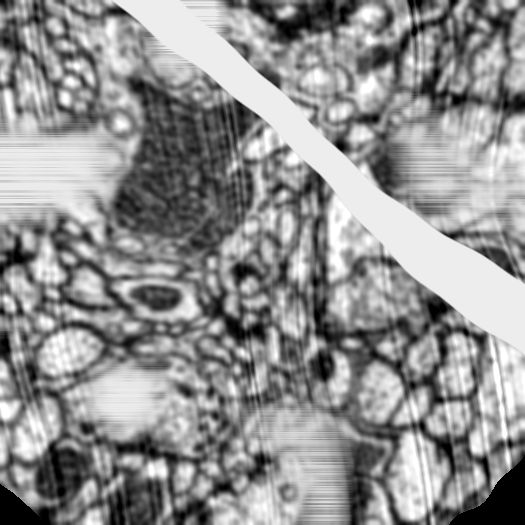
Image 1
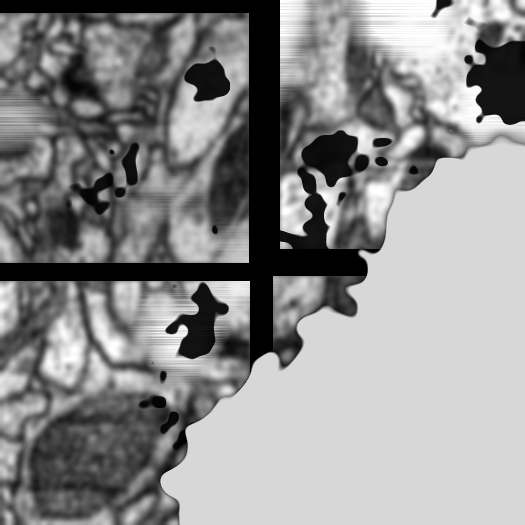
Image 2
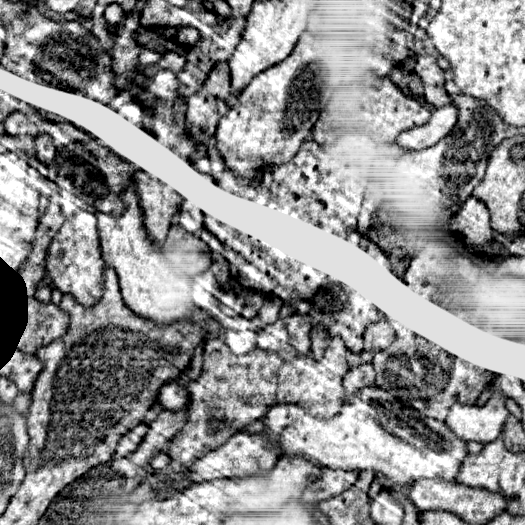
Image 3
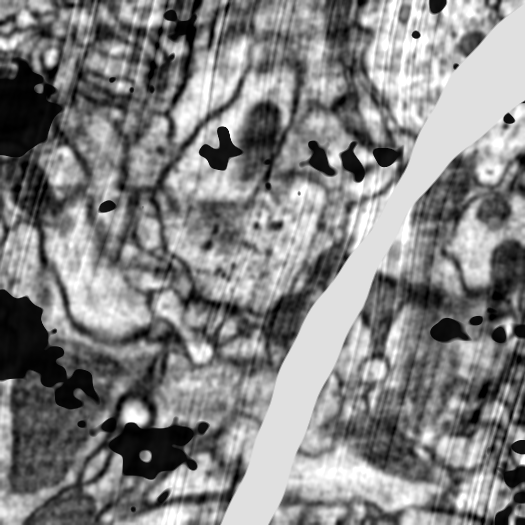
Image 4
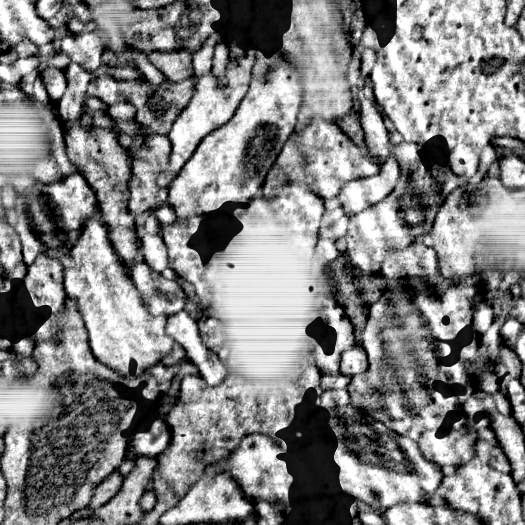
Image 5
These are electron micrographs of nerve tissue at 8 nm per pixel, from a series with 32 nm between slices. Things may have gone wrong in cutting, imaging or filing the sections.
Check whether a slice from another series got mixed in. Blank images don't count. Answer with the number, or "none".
1

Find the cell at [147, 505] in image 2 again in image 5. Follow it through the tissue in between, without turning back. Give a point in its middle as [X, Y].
[107, 490]

